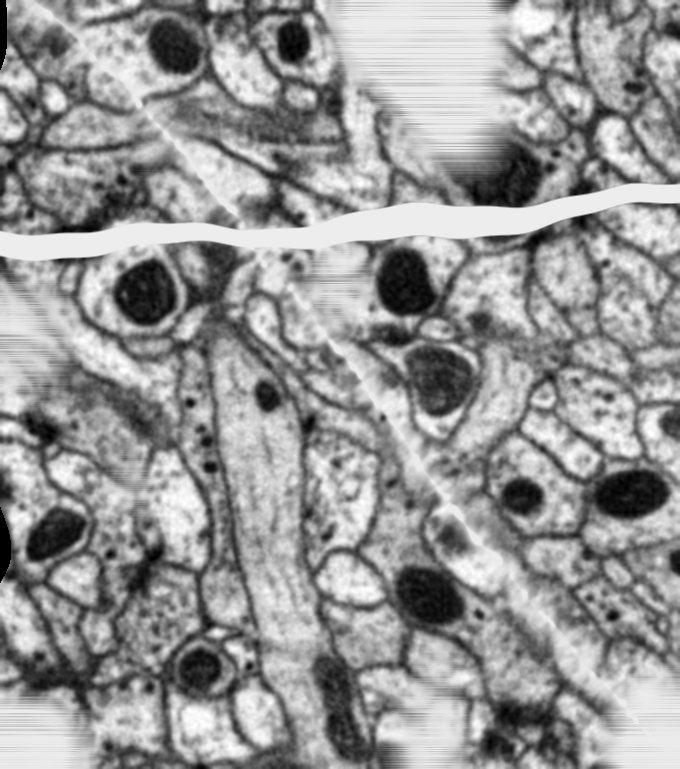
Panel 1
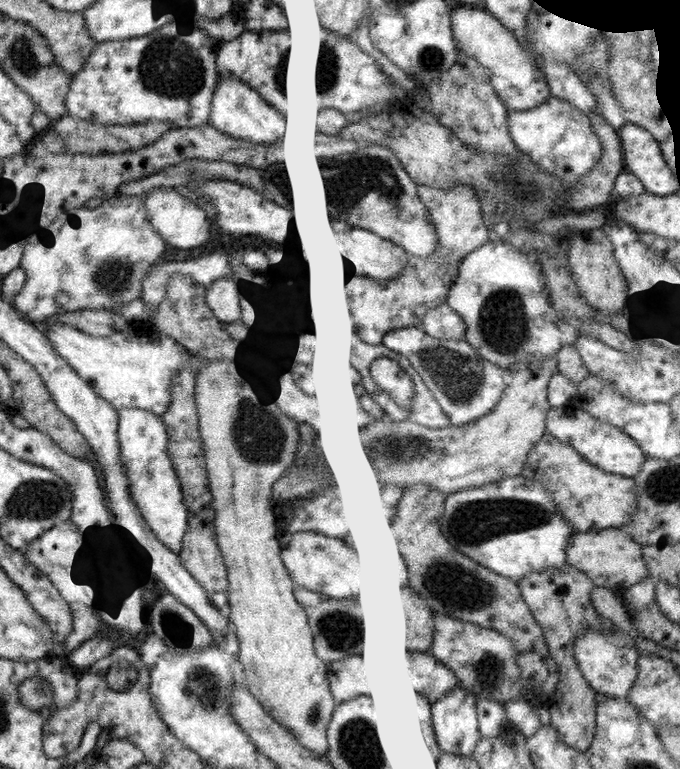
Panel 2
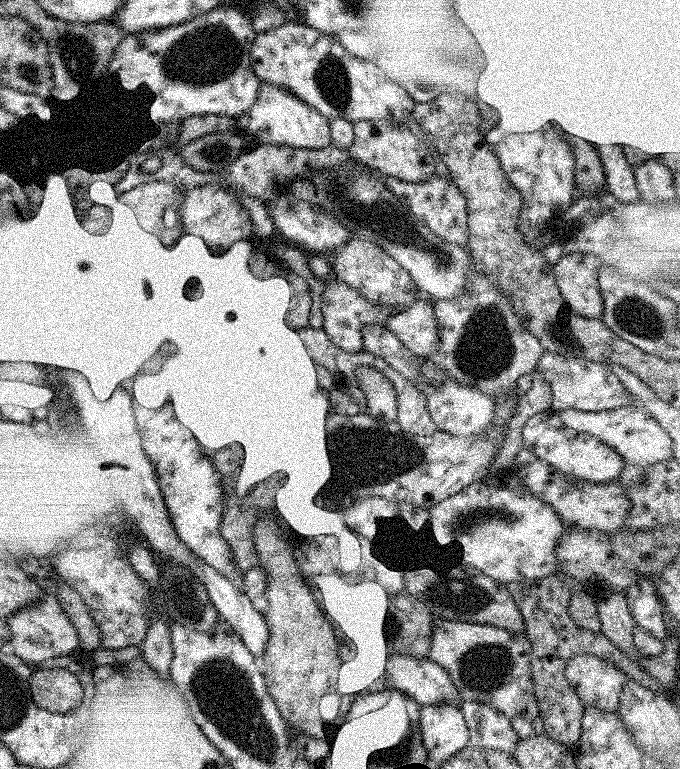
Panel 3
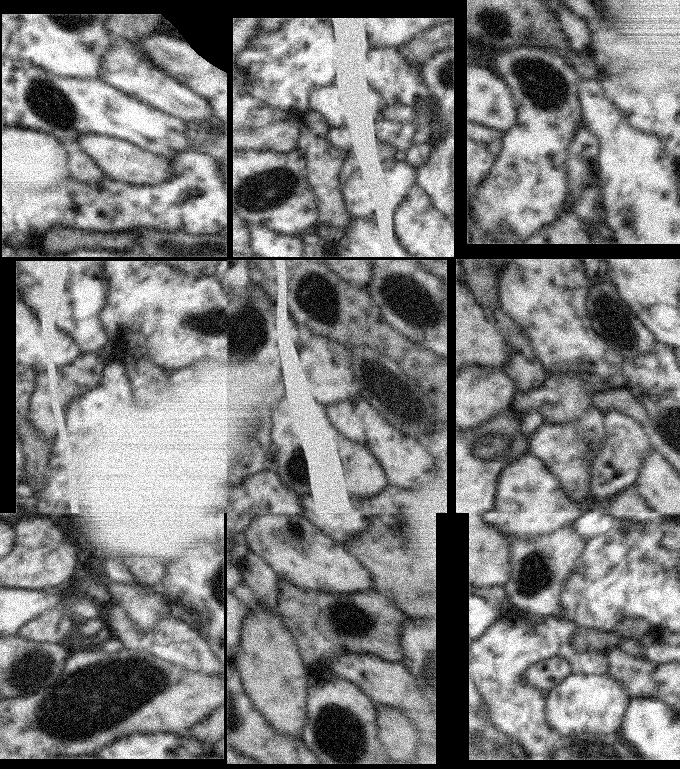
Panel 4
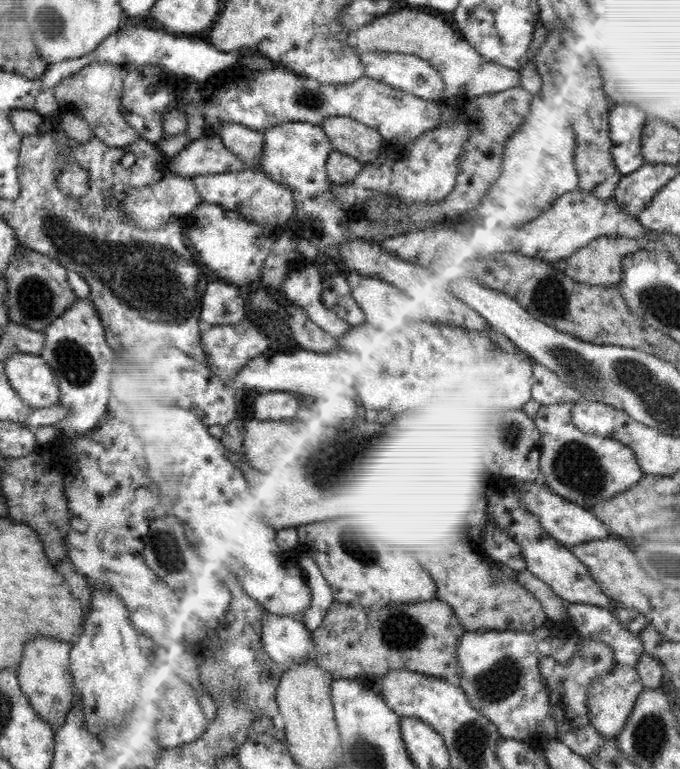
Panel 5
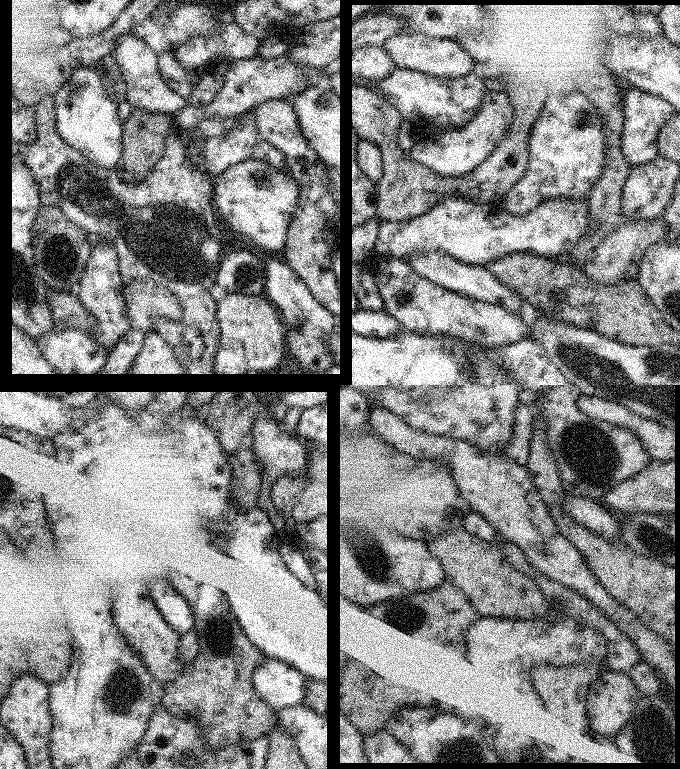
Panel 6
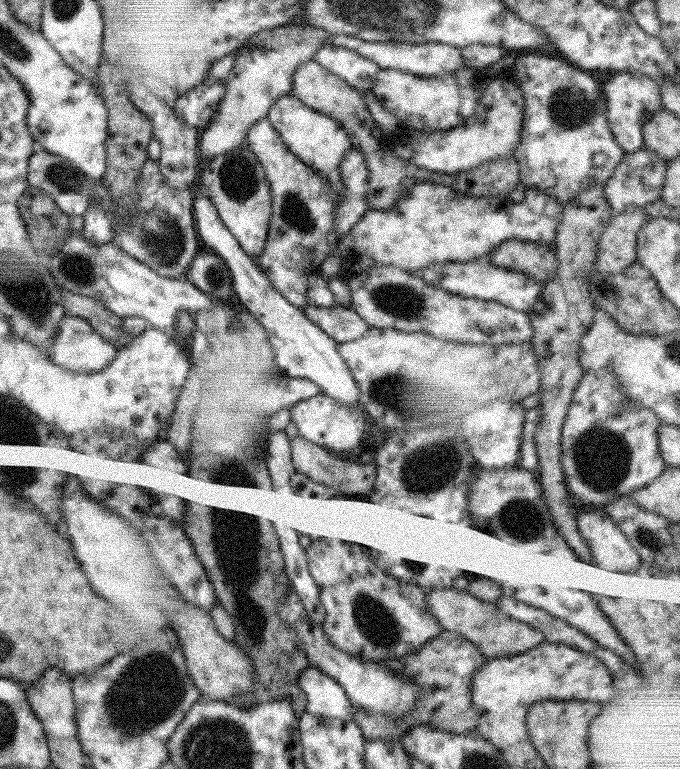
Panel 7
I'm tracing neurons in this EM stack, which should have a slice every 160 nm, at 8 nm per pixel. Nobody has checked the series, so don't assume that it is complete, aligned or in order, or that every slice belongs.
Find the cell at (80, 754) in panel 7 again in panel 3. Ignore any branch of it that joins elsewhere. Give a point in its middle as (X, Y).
(41, 632)

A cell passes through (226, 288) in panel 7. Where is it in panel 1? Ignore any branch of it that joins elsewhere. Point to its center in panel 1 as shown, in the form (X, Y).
(261, 318)

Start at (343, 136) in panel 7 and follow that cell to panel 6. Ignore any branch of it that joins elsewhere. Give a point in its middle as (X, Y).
(333, 133)

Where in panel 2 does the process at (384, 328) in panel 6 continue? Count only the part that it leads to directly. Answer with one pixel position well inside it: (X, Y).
(442, 323)

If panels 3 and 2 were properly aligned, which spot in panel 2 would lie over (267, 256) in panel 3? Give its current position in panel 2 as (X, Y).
(252, 267)

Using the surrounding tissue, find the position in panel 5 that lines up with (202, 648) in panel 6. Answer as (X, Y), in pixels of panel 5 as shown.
(226, 618)

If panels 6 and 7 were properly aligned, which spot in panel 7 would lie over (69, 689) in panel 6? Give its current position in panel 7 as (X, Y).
(95, 671)

